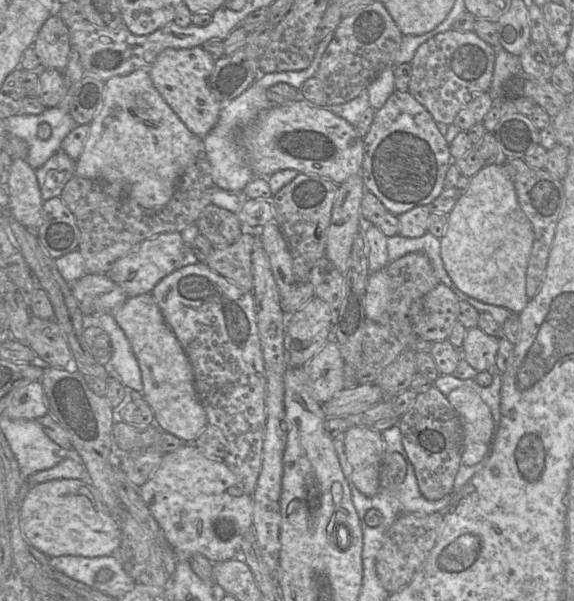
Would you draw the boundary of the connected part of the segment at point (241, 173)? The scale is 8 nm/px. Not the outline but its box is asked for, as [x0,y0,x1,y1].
[203,33,334,213]

